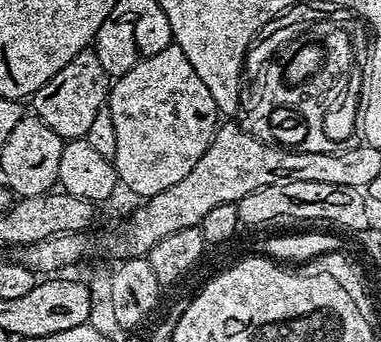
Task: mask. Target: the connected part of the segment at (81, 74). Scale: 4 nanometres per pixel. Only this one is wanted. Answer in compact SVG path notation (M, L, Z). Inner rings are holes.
M86 50L75 54L75 58L71 58L71 62L67 62L67 66L63 66L63 70L51 78L51 82L47 82L31 97L32 111L47 122L47 126L51 126L51 130L55 130L62 140L79 140L87 134L95 114L106 107L110 87L111 77L103 70L96 51Z

